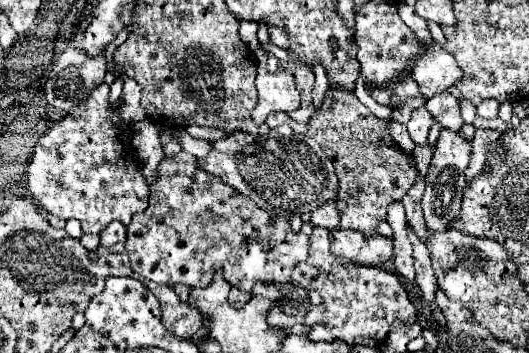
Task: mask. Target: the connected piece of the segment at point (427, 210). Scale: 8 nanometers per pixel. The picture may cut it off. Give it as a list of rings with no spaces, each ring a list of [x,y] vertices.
[[[442,130],[438,136],[436,152],[432,156],[432,164],[426,174],[426,190],[422,196],[422,212],[426,226],[432,232],[446,232],[450,222],[454,222],[460,216],[460,204],[462,204],[462,192],[466,186],[464,170],[468,168],[472,154],[472,142],[462,138],[458,132]]]

